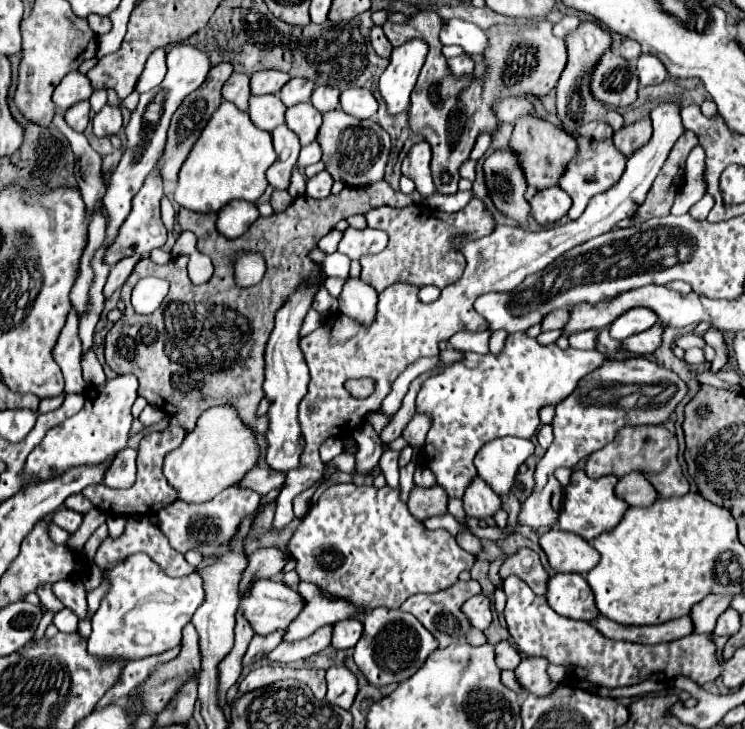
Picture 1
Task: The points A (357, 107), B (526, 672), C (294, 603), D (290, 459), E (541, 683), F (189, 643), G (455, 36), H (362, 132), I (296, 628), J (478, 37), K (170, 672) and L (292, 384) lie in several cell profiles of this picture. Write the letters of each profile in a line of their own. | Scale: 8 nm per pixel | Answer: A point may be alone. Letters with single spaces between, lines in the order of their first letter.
A
B E
C
D L
F K
G J
H
I

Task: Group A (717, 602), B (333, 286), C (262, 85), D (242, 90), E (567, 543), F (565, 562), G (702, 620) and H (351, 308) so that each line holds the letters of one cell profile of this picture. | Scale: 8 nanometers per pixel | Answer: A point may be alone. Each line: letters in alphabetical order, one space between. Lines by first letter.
A G
B
C
D
E F
H

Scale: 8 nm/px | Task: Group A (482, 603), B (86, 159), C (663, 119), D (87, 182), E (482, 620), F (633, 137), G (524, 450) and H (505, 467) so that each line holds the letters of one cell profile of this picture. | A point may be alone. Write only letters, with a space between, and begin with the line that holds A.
A E
B D
C
F
G H

